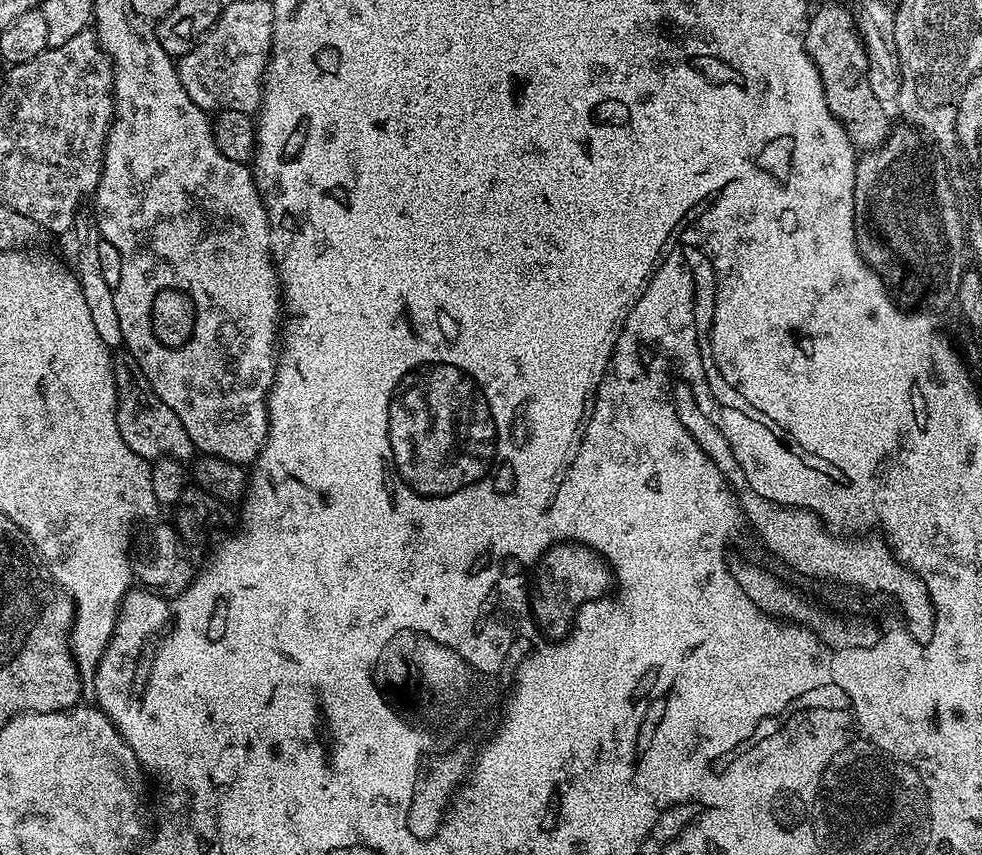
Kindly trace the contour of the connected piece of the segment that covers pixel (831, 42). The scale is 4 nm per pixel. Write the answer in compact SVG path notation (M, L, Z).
M824 4L808 18L804 49L822 78L826 106L840 119L852 143L860 150L879 148L890 131L885 105L874 94L868 81L868 55L864 39L856 27L856 17L840 4Z

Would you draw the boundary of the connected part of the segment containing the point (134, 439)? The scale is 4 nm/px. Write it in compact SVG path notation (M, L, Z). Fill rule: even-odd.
M126 350L117 351L112 356L112 373L116 387L116 421L122 442L126 442L134 454L149 462L159 460L162 456L172 456L181 462L191 461L194 449L190 434L186 434L182 422L178 422L178 414L174 414L174 410L170 410L170 406L166 406L166 402L154 394L136 359Z

